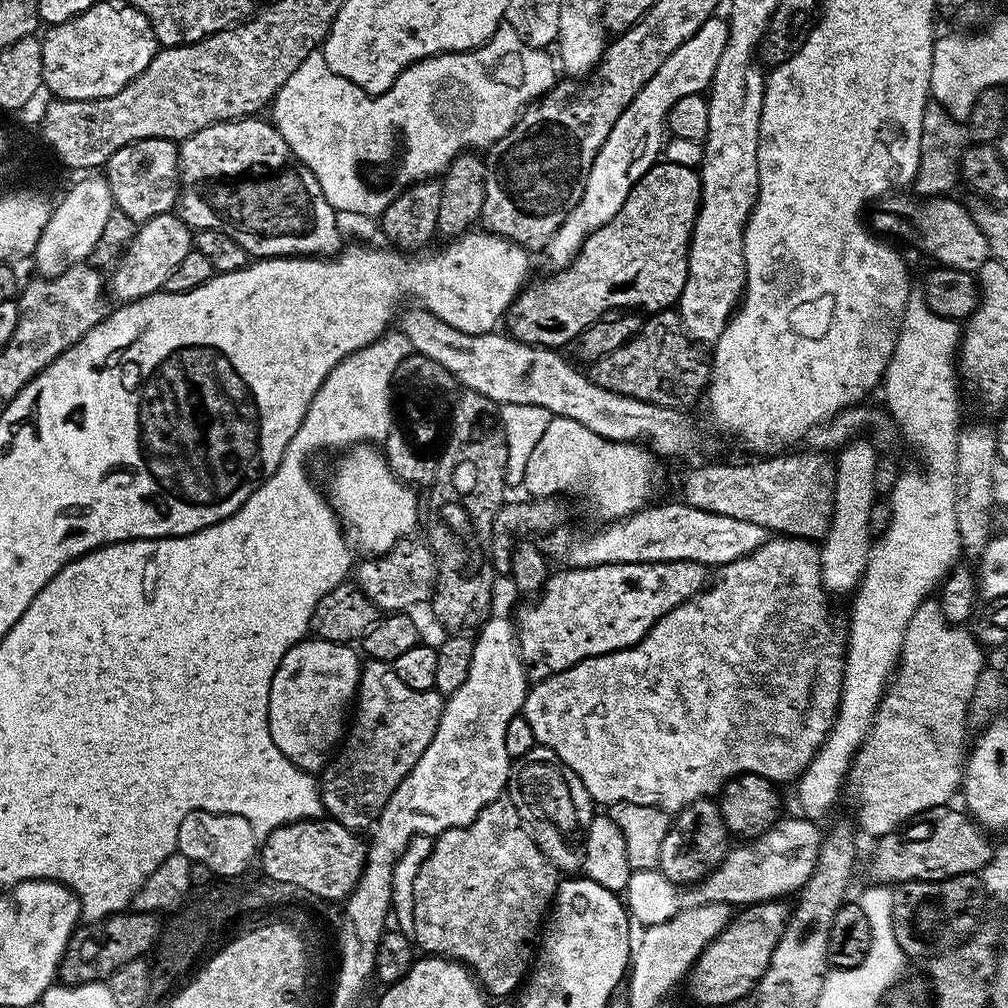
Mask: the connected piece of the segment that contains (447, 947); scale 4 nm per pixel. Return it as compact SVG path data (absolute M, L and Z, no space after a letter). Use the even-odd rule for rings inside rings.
M501 798L490 802L466 826L458 826L440 833L435 837L435 844L430 850L429 857L423 862L418 876L414 879L414 944L421 953L429 956L445 956L447 960L456 960L465 968L471 970L480 987L492 998L508 998L525 983L530 969L534 964L534 953L538 948L538 937L542 932L542 925L550 912L550 905L556 899L556 886L558 883L558 869L542 854L542 850L534 842L532 833L527 824L518 818L518 810L514 810L514 802Z

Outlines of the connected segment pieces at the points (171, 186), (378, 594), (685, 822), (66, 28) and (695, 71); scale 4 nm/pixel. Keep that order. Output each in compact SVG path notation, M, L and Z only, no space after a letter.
M146 138L124 144L108 160L106 179L115 207L137 226L163 212L173 211L177 207L180 190L180 149L177 141Z
M416 536L399 539L389 552L376 559L366 558L357 565L354 576L356 584L366 597L382 612L407 611L416 600L425 601L431 595L436 574L436 560L431 545Z
M715 799L695 800L671 817L666 838L662 838L659 871L681 886L691 886L704 879L730 851L730 833Z
M93 2L90 10L78 14L61 24L53 24L42 36L42 80L43 87L52 91L51 95L58 100L94 100L110 98L126 87L135 76L141 76L150 66L150 62L157 59L158 45L156 35L146 18L137 8L116 4L100 4Z
M689 42L678 46L678 50L674 54L670 54L670 58L666 58L666 62L662 62L662 66L658 66L658 70L654 70L654 78L650 78L650 82L646 82L646 86L642 86L642 90L638 90L634 102L630 102L622 110L618 122L614 122L610 134L606 134L606 142L602 142L602 146L590 166L590 174L586 178L586 190L582 194L578 206L574 206L574 210L565 218L560 227L559 235L567 238L566 244L572 248L571 250L581 248L584 245L584 239L591 232L598 230L603 224L612 220L614 214L626 202L633 186L661 159L660 151L664 148L668 111L674 106L674 102L678 102L678 98L691 92L700 92L702 88L700 83L703 80L705 83L706 80L706 72L704 76L704 50L696 43Z

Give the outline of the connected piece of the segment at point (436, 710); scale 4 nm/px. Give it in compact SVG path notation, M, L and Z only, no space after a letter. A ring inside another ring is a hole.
M367 659L361 665L354 720L351 719L337 760L336 757L329 759L318 780L324 812L347 828L371 829L390 794L433 740L445 703L443 695L435 689L416 691L406 686L389 661ZM354 766L360 766L360 796L344 796L344 772Z

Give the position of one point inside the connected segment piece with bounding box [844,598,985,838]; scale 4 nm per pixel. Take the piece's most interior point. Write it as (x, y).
(912, 760)

